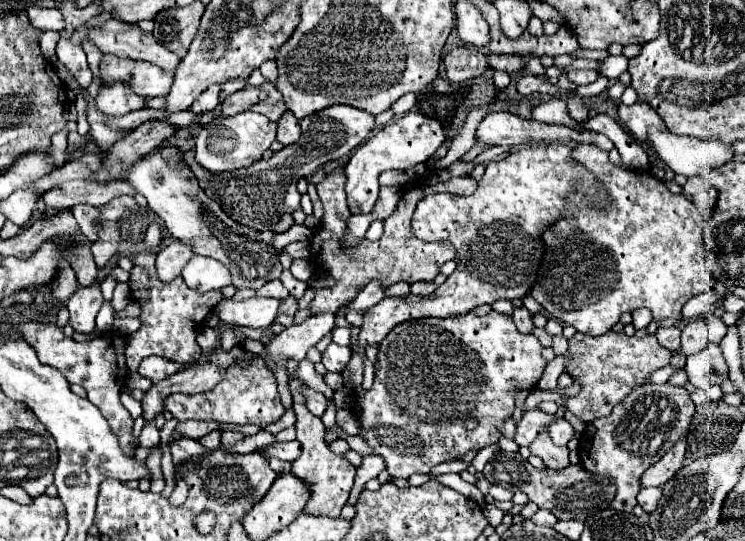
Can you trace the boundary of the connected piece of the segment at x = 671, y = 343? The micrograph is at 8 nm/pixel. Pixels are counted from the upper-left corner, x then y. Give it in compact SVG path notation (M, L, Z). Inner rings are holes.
M670 326L670 328L660 328L656 332L656 338L658 342L668 348L668 350L678 350L680 348L680 328L676 326Z

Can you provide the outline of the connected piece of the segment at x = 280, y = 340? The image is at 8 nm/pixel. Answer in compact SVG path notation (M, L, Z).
M334 314L310 316L300 324L284 328L280 334L274 334L272 342L266 344L266 366L278 382L278 392L284 408L293 406L292 395L288 388L288 360L304 360L306 352L316 346L328 332L334 328Z

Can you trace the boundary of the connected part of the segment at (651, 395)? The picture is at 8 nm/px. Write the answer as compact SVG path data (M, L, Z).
M648 384L634 388L622 404L618 404L606 418L596 418L580 436L580 466L592 474L606 474L614 478L616 496L612 508L632 512L636 494L640 492L640 476L656 464L666 450L688 432L694 414L694 402L686 388L670 384Z

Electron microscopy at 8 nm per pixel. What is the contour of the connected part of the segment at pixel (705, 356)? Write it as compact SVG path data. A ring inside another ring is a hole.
M710 344L706 346L706 350L688 356L686 372L688 380L696 388L704 390L710 384L722 384L724 380L728 380L728 364L722 356L722 348L718 344Z

